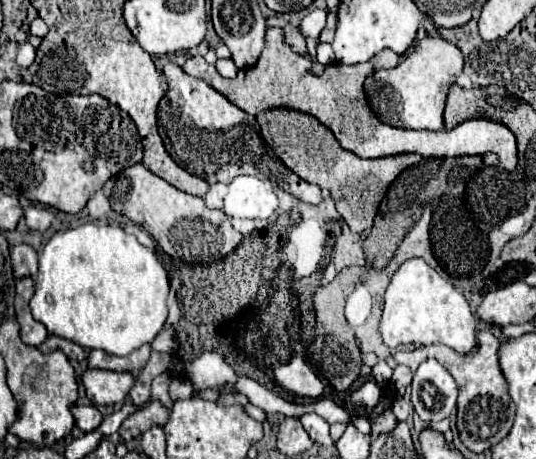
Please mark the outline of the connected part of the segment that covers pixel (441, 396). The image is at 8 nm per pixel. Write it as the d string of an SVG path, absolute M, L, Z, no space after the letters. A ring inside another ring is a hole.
M436 359L422 361L412 379L412 405L420 419L424 419L426 423L434 423L450 417L456 409L456 397L458 387L454 377ZM422 391L426 391L432 397L430 409L422 407Z

